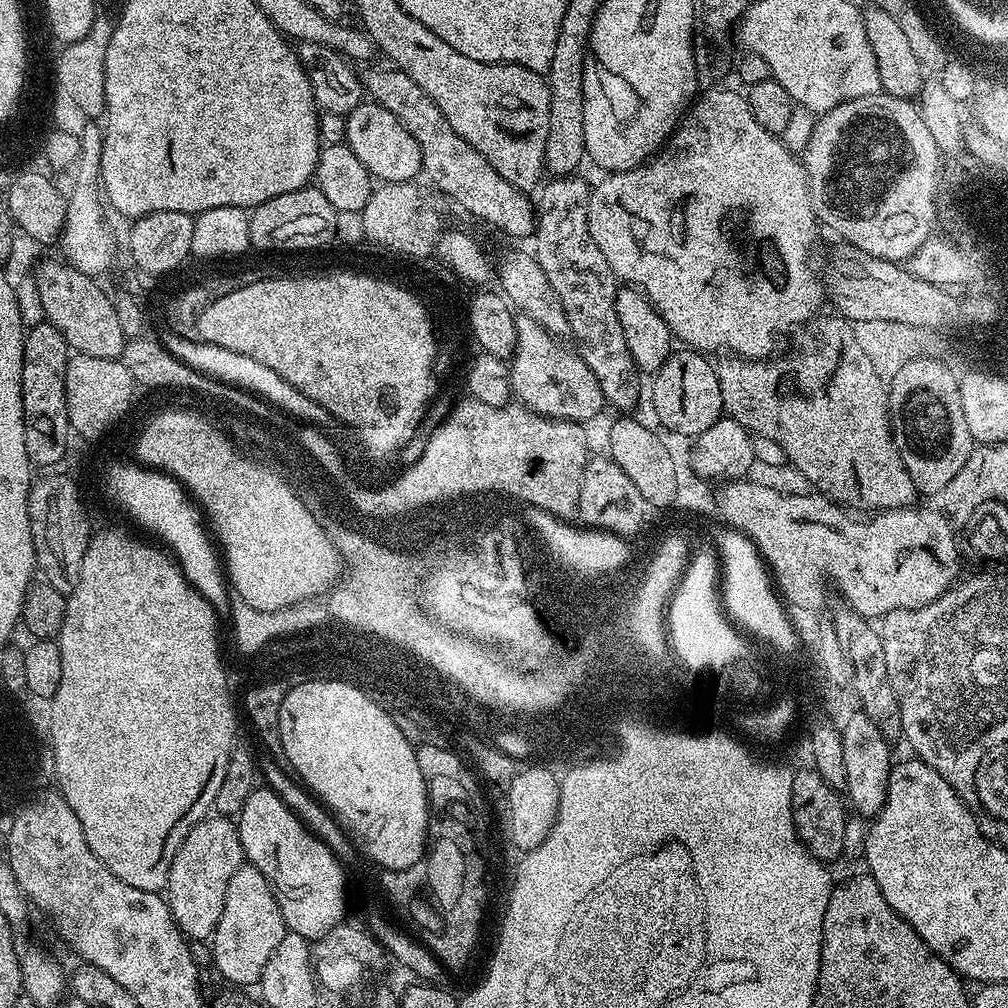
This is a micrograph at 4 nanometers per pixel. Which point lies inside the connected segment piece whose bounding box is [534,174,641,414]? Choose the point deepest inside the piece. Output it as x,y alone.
581,277

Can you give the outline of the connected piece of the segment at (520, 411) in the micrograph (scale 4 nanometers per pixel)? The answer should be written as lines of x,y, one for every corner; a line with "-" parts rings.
471,398
463,399
453,406
452,413
433,430
432,437
422,446
420,454
424,457
424,464
408,476
408,504
424,504
425,501
455,496
472,489
498,488
527,497
528,504
546,510
561,522
573,519
578,510
580,479
590,456
585,425
574,420
552,420
549,416
540,416
519,402
510,402
499,408

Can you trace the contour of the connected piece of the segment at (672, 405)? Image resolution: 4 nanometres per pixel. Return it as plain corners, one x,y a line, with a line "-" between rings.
674,350
651,377
652,408
656,411
657,422
666,431
695,438
722,419
722,390
718,390
713,361
708,360
711,359
707,355
695,350

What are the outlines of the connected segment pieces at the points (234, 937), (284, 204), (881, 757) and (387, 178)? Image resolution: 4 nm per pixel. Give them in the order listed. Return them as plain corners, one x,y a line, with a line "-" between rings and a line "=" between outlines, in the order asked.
243,863
238,870
234,870
234,878
230,878
230,886
226,886
226,902
222,906
222,918
218,918
218,926
214,929
210,937
210,945
212,944
212,960
216,963
216,968
229,980
232,984
252,984
259,985
262,970
266,970
266,962
270,962
270,954
274,954
278,942
282,942
285,934
284,919
282,918
282,910
276,901
276,893
273,892
270,882
262,875
253,864
=
315,186
278,194
278,198
270,198
251,209
248,221
252,248
261,248
264,252
300,252
303,248
320,248
323,244
333,243
336,214
326,194
=
862,711
855,715
845,729
840,730
840,737
842,759
846,765
846,784
843,791
846,793
847,803
855,815
874,818
880,813
880,808
884,804
890,774
894,767
894,759
892,760
892,754
888,750
889,739
879,732
874,722
=
362,102
353,112
348,113
347,145
354,154
358,154
358,162
366,166
368,173
377,181
402,183
415,181
421,175
420,151
418,142
410,138
410,130
390,114
382,105
375,102

